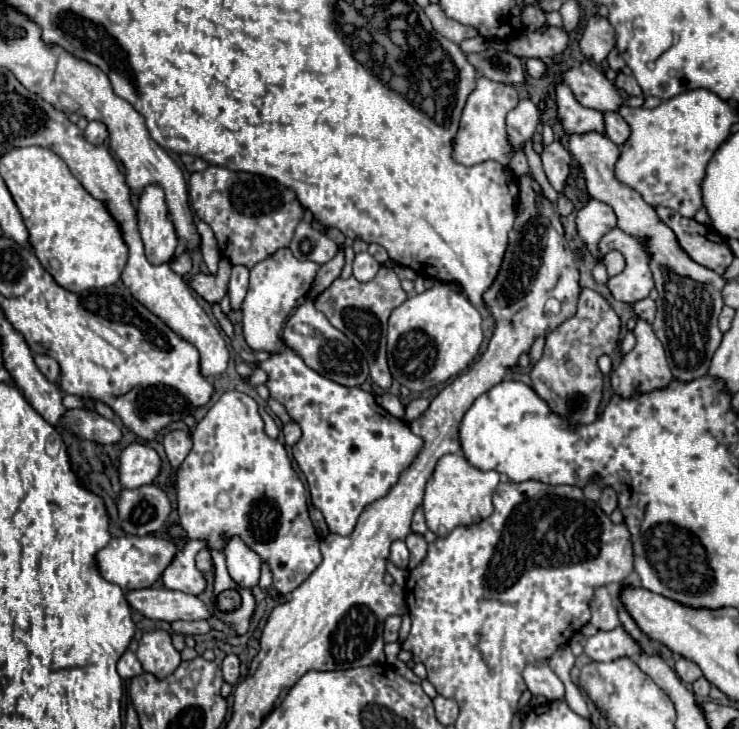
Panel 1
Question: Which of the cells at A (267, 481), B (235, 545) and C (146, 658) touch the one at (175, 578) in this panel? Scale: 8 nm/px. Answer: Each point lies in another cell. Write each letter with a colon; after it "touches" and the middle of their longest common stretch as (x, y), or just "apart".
A: touches (199, 539)
B: apart
C: apart

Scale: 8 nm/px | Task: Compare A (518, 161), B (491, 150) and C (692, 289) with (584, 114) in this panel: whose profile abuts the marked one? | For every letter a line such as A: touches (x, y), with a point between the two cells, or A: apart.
A: apart
B: apart
C: touches (585, 133)

